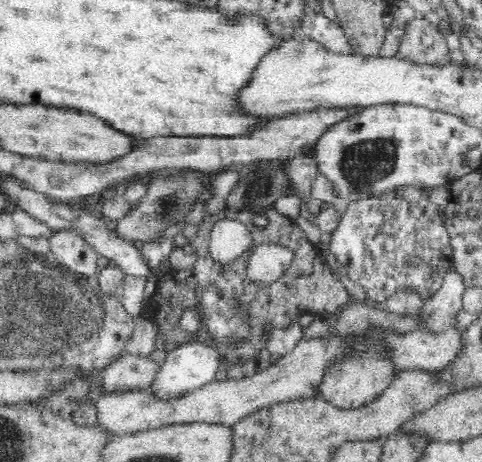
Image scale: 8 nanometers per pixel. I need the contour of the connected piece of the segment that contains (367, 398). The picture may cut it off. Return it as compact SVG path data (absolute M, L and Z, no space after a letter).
M372 324L364 334L352 333L347 336L345 351L340 357L332 358L326 365L322 375L319 391L322 397L340 410L360 408L375 399L392 384L397 376L396 363L392 359L389 339L398 336L397 333L383 326Z

